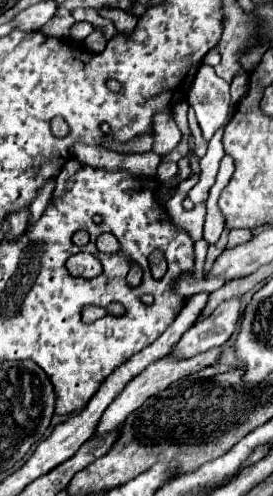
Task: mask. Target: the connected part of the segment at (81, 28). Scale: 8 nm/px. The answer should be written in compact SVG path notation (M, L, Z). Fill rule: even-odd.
M83 21L83 22L75 22L75 24L70 29L70 36L72 35L75 40L83 40L89 34L91 34L94 30L94 27L91 23Z

